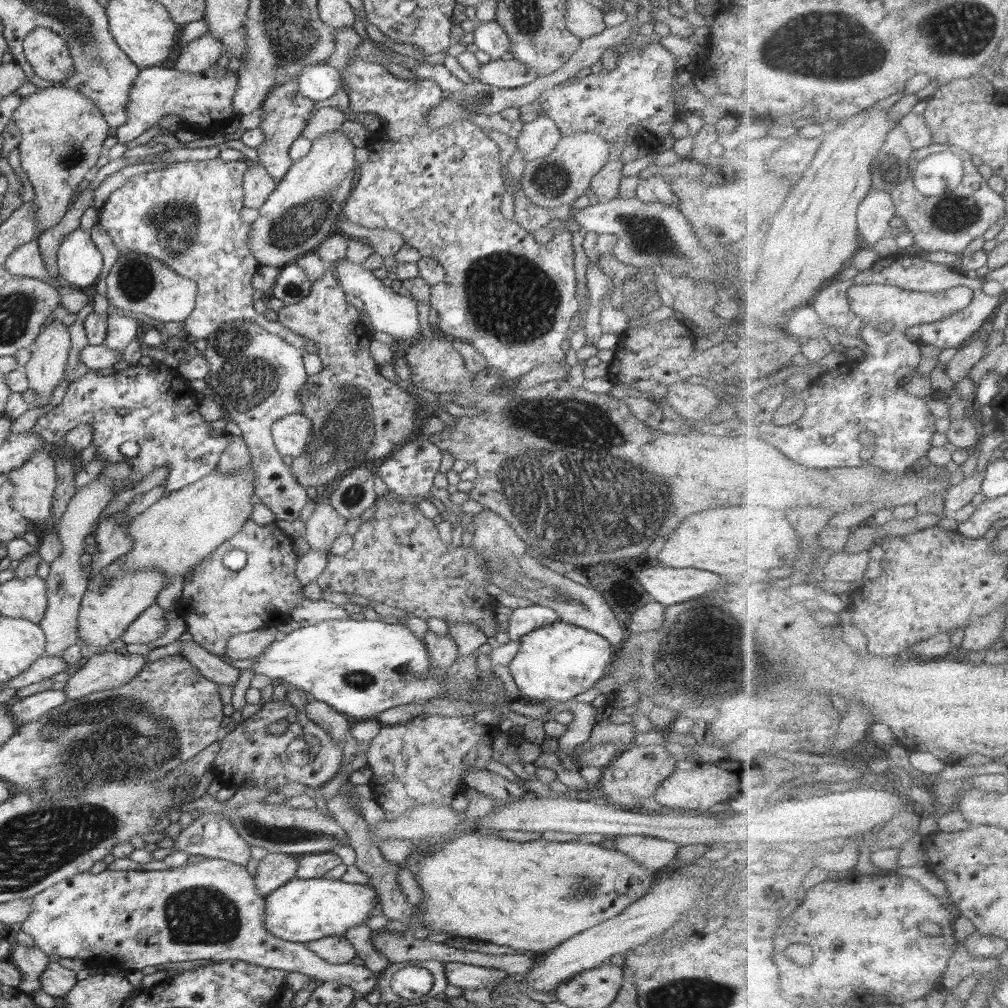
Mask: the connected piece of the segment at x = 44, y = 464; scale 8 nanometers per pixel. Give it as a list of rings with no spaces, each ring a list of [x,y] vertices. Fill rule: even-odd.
[[[50,449],[36,451],[31,454],[31,457],[24,462],[21,467],[14,469],[7,473],[10,482],[15,486],[16,492],[12,495],[12,509],[22,514],[29,522],[34,525],[35,529],[38,530],[40,534],[41,544],[37,549],[37,553],[44,559],[48,565],[52,565],[52,562],[56,561],[56,557],[62,553],[61,541],[59,538],[59,532],[56,531],[55,523],[58,523],[58,519],[54,519],[54,513],[52,513],[52,508],[54,508],[54,501],[56,498],[56,483],[57,483],[57,472],[55,471],[55,457]]]

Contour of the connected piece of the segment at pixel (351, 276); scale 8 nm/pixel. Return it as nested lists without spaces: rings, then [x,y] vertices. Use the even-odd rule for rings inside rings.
[[[346,257],[335,262],[335,275],[345,294],[360,297],[360,300],[364,302],[363,310],[370,317],[373,331],[381,330],[390,334],[394,339],[410,339],[412,342],[422,339],[418,324],[418,300],[412,300],[408,296],[400,296],[394,292],[392,287],[385,286],[373,271],[366,270],[362,265],[349,261]]]

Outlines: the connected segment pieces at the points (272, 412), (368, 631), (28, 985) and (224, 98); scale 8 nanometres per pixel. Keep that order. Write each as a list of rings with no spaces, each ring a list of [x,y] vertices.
[[[232,321],[221,324],[205,339],[207,345],[203,355],[210,365],[206,382],[213,390],[213,396],[224,408],[226,418],[236,422],[242,431],[241,436],[251,454],[254,500],[268,507],[274,513],[276,520],[291,523],[299,519],[300,512],[310,499],[307,490],[297,482],[296,477],[291,473],[290,465],[282,461],[282,456],[273,441],[271,426],[275,420],[284,418],[284,415],[301,414],[302,401],[297,395],[309,377],[304,369],[303,350],[288,344],[281,336],[270,334],[267,330],[260,328],[256,322],[250,321]]]
[[[359,615],[319,622],[301,627],[288,635],[278,636],[266,651],[257,656],[251,670],[254,675],[263,674],[272,680],[282,680],[281,684],[289,684],[290,688],[299,688],[340,714],[372,719],[379,712],[393,706],[442,698],[447,689],[445,678],[448,668],[431,670],[426,645],[401,620],[380,618],[376,621]]]
[[[17,943],[14,950],[9,952],[8,959],[22,973],[22,981],[18,986],[21,992],[32,997],[34,993],[42,990],[40,975],[50,962],[47,952],[36,945],[25,946]]]
[[[218,64],[202,73],[182,73],[172,68],[162,66],[141,69],[138,78],[134,80],[127,104],[127,121],[117,128],[117,139],[120,143],[130,142],[144,134],[145,130],[157,125],[165,116],[180,118],[180,126],[198,132],[204,136],[212,136],[214,132],[221,133],[233,112],[234,94],[238,90],[238,72],[233,73]]]

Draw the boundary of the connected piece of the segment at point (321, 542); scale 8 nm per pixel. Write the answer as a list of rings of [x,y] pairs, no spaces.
[[[322,495],[322,502],[316,504],[314,513],[308,518],[304,540],[311,551],[330,554],[334,541],[346,532],[347,521],[330,505],[329,496]]]

